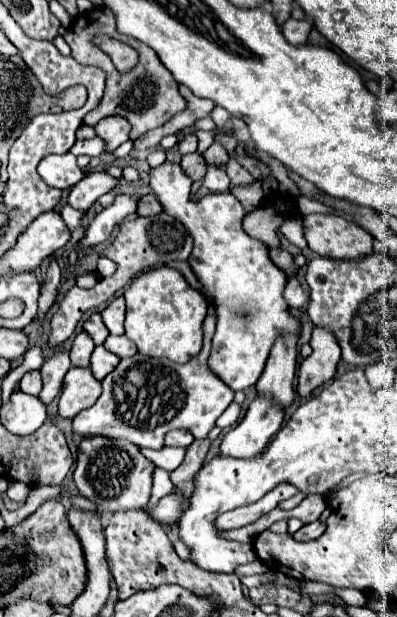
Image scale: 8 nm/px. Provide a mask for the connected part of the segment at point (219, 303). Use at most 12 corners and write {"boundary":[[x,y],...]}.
{"boundary":[[179,164],[151,170],[193,236],[189,264],[217,314],[207,366],[255,386],[299,334],[287,274],[243,230],[231,192],[189,198]]}

